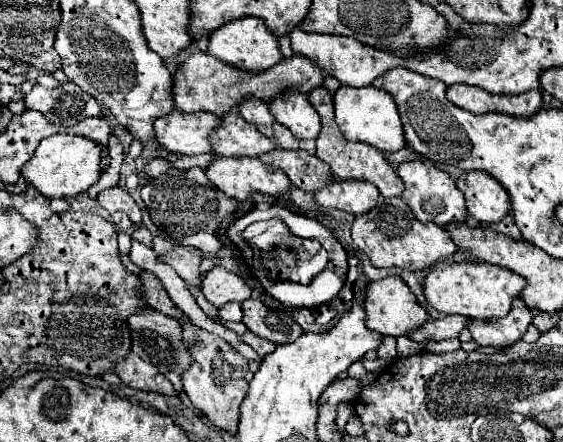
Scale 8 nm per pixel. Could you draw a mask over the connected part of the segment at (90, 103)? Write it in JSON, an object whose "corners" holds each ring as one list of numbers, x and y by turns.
{"corners":[[73,81,63,83,57,89,47,89,35,85,29,95,23,99,27,109,39,111,49,123,73,127,87,117,103,117,99,103,83,93]]}

